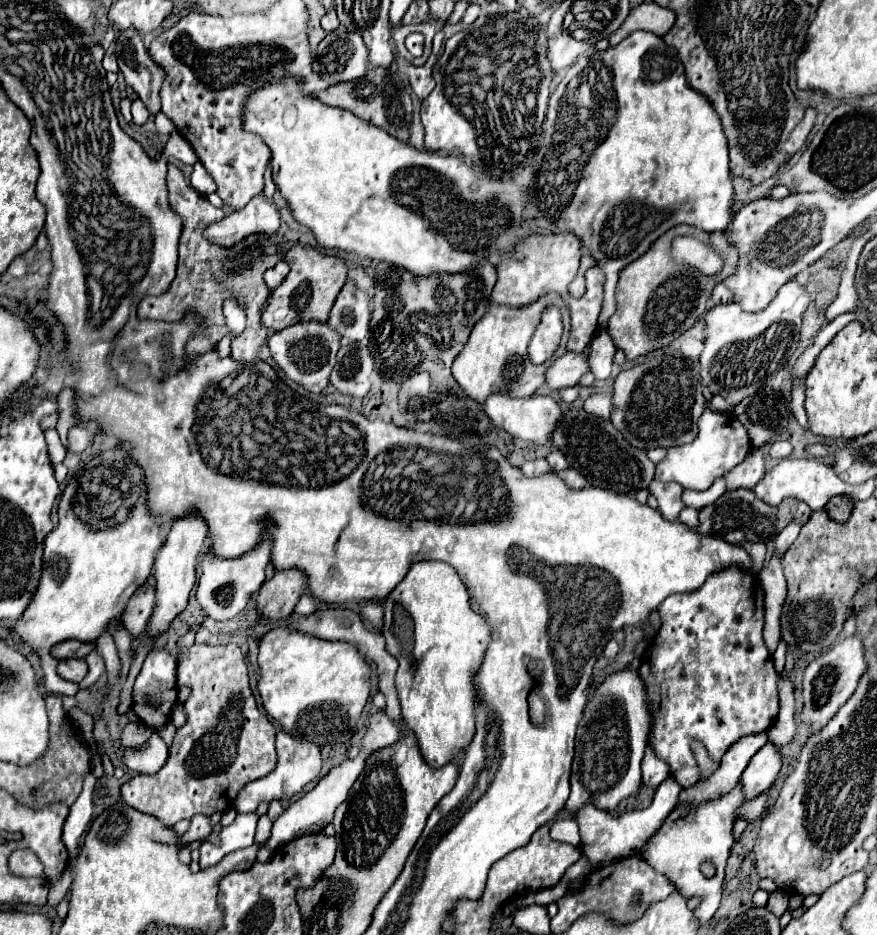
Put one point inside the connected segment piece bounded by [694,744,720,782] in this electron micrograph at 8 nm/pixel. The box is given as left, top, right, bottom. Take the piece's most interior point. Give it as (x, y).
(707, 766)

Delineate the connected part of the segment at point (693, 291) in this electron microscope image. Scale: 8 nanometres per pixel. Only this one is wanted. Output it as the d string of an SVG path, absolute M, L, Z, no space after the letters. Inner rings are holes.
M680 224L670 228L664 236L660 236L650 250L628 264L618 278L616 284L616 312L608 320L608 334L616 348L620 348L628 360L636 360L638 356L644 356L656 348L662 348L682 336L686 330L690 330L706 312L706 302L712 294L714 284L726 280L736 272L738 266L738 250L728 242L724 248L726 252L726 264L720 274L706 276L700 270L692 266L682 266L674 262L672 258L672 240L678 236L696 236L700 240L710 242L710 234L688 224Z

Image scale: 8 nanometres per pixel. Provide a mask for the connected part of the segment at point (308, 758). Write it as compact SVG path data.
M278 732L276 734L276 754L278 754L278 764L276 770L270 772L268 776L246 784L236 800L234 800L234 808L236 812L254 812L258 808L258 804L262 800L274 800L274 798L282 798L282 796L294 796L296 792L300 792L310 780L314 780L320 774L320 766L322 766L322 758L320 758L320 748L316 744L304 742L304 740L296 740L286 732Z

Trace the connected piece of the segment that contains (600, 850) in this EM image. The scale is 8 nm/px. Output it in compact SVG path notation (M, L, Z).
M668 778L658 786L652 804L644 810L632 810L632 812L624 812L624 814L610 814L610 812L606 814L602 810L596 810L592 804L586 804L574 816L580 824L580 834L582 834L580 848L582 848L584 856L590 860L592 866L598 868L598 866L606 866L614 860L636 854L640 850L640 846L644 844L644 840L648 840L656 832L656 828L660 828L660 824L664 822L668 812L672 812L672 808L678 802L680 792L682 792L682 786L676 784L676 780Z

